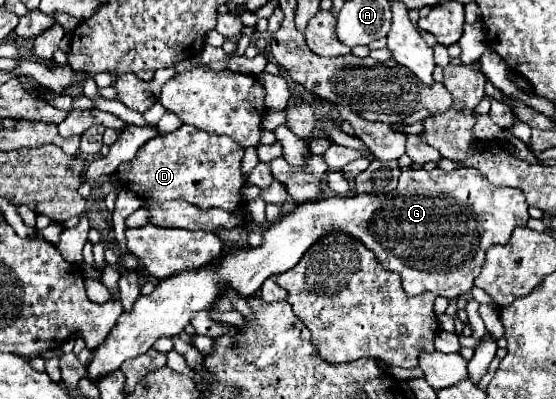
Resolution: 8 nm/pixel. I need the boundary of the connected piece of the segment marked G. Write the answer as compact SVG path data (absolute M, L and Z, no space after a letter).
M409 168L403 170L399 188L391 194L329 196L297 206L265 230L259 248L235 250L225 254L215 266L175 274L159 282L149 296L141 296L135 302L135 310L131 314L121 314L117 326L95 348L87 374L91 382L97 382L119 370L125 360L145 354L157 338L183 332L191 314L209 310L225 286L233 286L243 298L253 296L269 276L291 270L301 260L303 252L331 230L343 230L365 242L383 268L401 274L407 294L417 296L421 292L433 292L437 296L457 298L473 288L487 246L507 242L511 230L515 226L525 226L527 220L529 212L521 190L491 186L479 172L467 168L451 172L441 168Z

